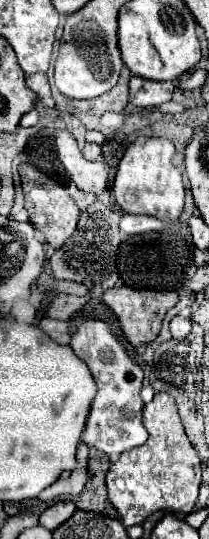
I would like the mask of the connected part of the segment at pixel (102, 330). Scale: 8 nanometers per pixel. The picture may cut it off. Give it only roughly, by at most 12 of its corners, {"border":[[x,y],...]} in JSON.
{"border":[[104,321],[70,347],[98,393],[82,441],[106,455],[146,443],[144,373]]}

